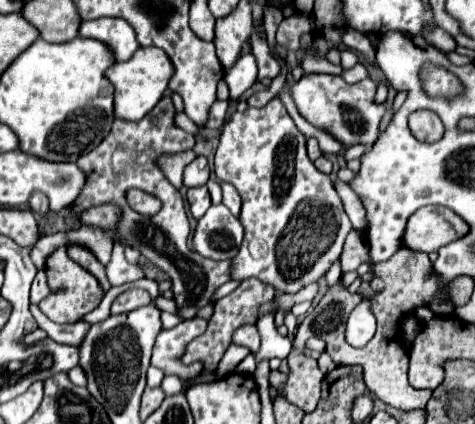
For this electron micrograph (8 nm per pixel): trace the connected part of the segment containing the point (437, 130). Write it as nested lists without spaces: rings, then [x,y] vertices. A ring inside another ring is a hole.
[[[419,110],[409,118],[409,126],[414,137],[421,142],[432,143],[444,134],[444,125],[431,110]]]

